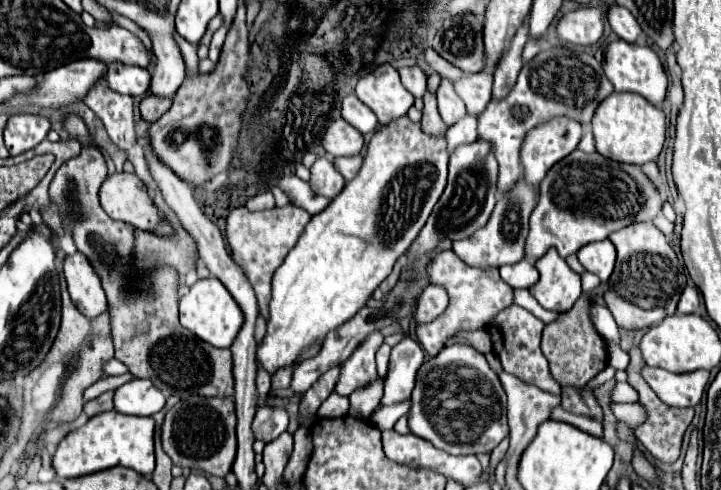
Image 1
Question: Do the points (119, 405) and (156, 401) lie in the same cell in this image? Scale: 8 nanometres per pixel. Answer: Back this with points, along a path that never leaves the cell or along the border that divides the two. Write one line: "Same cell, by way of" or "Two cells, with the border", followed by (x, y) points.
Same cell, by way of (137, 405)

